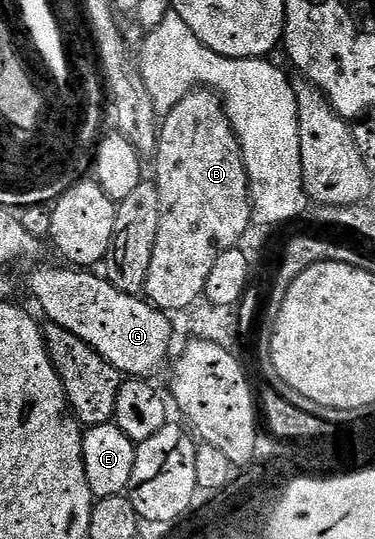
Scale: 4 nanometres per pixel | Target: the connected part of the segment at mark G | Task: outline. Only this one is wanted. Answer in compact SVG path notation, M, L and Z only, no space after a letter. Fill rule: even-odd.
M46 266L40 268L28 280L28 288L32 291L34 299L40 303L42 311L48 315L51 323L70 330L70 334L78 334L82 342L86 342L99 356L110 366L114 366L117 372L128 378L148 378L150 374L168 356L168 343L172 340L172 324L167 315L159 308L153 306L147 299L140 296L131 296L122 290L118 290L104 279L103 275L92 270L77 270L72 266L64 268L52 268Z

